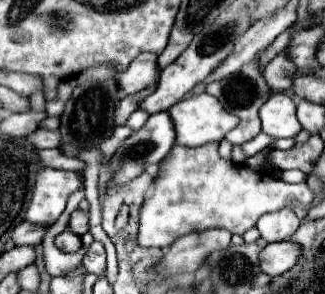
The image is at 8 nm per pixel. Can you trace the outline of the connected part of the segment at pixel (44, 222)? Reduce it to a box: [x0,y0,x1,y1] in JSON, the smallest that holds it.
[25,169,81,229]

